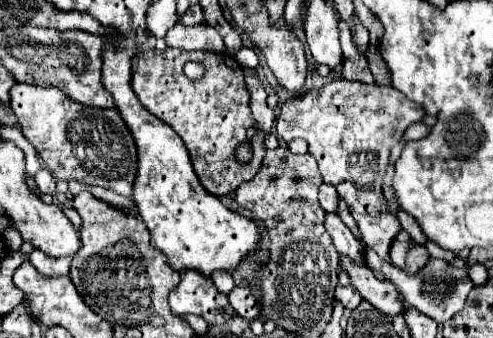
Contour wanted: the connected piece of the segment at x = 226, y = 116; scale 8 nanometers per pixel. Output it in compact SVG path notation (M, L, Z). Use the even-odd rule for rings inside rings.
M180 48L140 52L132 70L132 88L142 106L166 122L184 140L194 170L210 194L224 196L234 192L242 182L254 178L266 146L262 142L262 134L250 140L246 136L246 130L254 124L254 118L248 106L244 72L234 56L226 52L186 52ZM208 54L212 54L212 58ZM188 60L204 66L206 74L200 80L190 80L184 76L182 66ZM242 144L248 144L252 150L250 162L236 160L236 150Z

